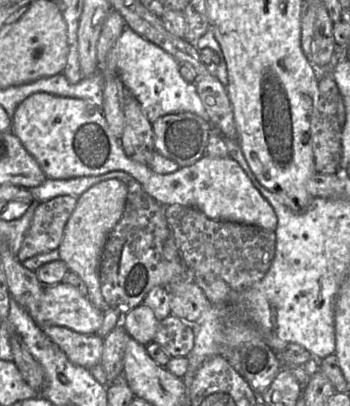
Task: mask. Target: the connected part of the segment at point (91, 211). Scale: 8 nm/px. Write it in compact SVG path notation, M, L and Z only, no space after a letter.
M119 179L105 180L90 187L78 198L58 248L60 260L67 265L70 272L80 276L87 287L89 301L103 313L110 305L101 293L100 260L110 232L123 215L127 193L127 184Z

